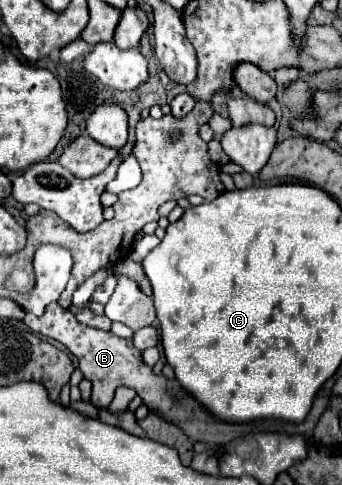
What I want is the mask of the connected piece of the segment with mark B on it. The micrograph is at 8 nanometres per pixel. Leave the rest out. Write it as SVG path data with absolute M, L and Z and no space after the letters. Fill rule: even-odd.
M50 304L42 316L32 316L26 314L22 320L32 332L54 338L62 342L76 358L78 358L78 368L82 370L84 378L92 382L92 404L98 408L108 408L114 396L114 390L118 386L128 386L136 390L136 394L142 398L142 402L148 406L150 412L162 416L166 422L174 422L180 426L186 436L194 442L208 442L208 444L218 444L224 446L242 434L250 432L250 424L230 424L214 418L194 396L186 394L182 390L180 382L176 378L168 380L164 374L154 374L152 366L144 364L142 352L132 344L132 338L118 338L112 332L102 332L90 326L80 324L70 310L60 308L58 304Z

